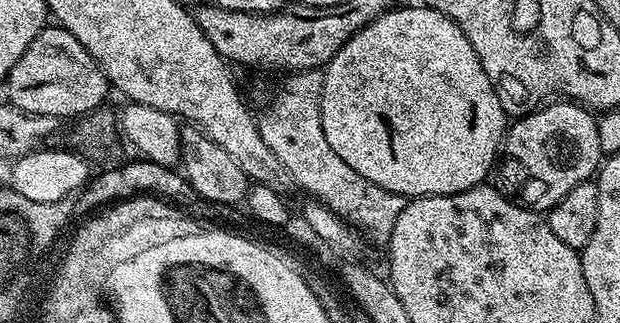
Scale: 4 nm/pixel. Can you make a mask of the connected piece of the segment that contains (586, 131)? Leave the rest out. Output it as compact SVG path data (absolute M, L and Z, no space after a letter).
M558 99L517 118L507 128L504 156L493 174L492 184L509 201L526 209L549 211L572 187L591 180L603 160L598 117L585 105Z

